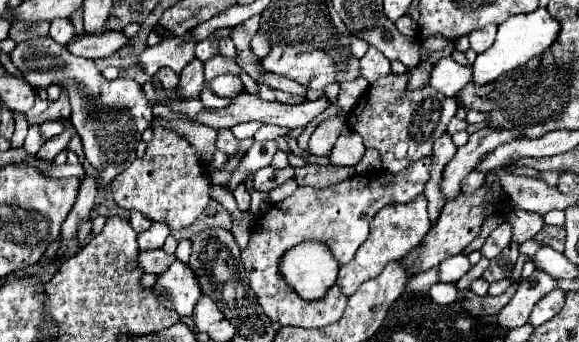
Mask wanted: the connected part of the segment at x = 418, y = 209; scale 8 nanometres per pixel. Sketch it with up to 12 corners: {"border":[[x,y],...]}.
{"border":[[424,195],[388,205],[350,263],[340,291],[350,297],[386,263],[406,257],[430,231]]}

